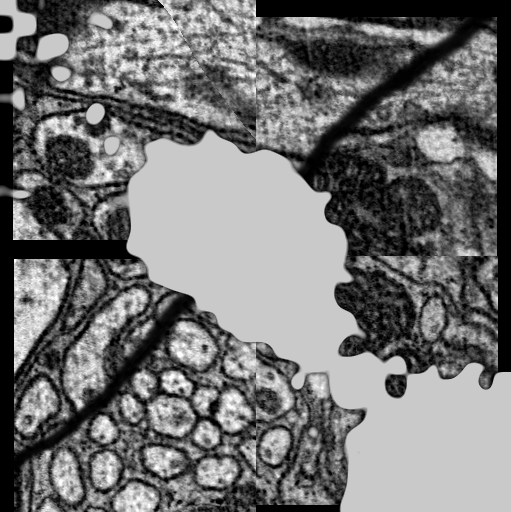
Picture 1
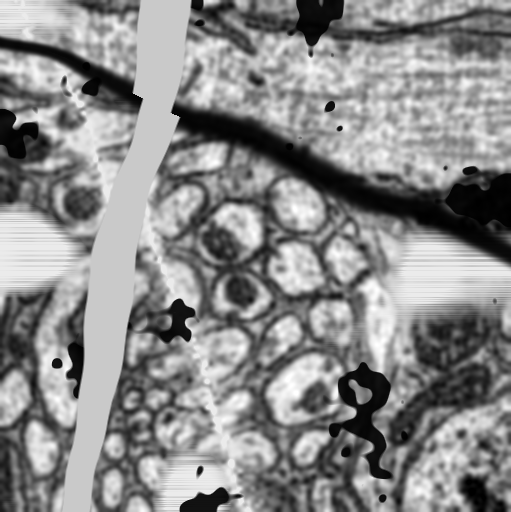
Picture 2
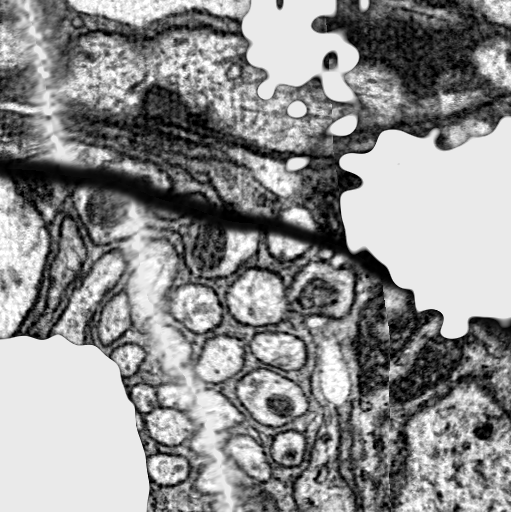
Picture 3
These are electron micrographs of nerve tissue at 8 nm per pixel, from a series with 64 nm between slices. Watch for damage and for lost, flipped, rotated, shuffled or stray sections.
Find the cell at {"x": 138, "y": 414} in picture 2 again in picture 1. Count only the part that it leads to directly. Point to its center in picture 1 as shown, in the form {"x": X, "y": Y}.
{"x": 132, "y": 408}

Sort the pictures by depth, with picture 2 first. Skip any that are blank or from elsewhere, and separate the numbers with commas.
2, 1, 3

